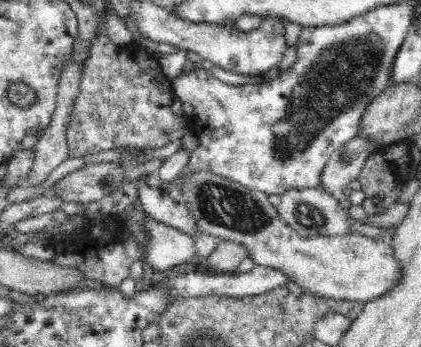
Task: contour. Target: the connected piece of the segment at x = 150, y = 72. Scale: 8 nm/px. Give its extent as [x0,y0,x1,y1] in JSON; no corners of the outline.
[66,31,192,158]

